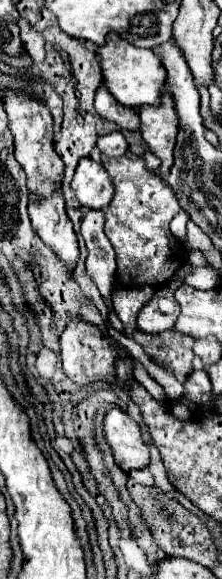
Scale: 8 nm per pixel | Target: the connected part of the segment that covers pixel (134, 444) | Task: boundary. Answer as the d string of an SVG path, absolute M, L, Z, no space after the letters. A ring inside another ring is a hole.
M118 407L110 409L104 419L104 431L118 467L132 471L150 465L150 449L142 439L138 423L128 413L120 411Z

